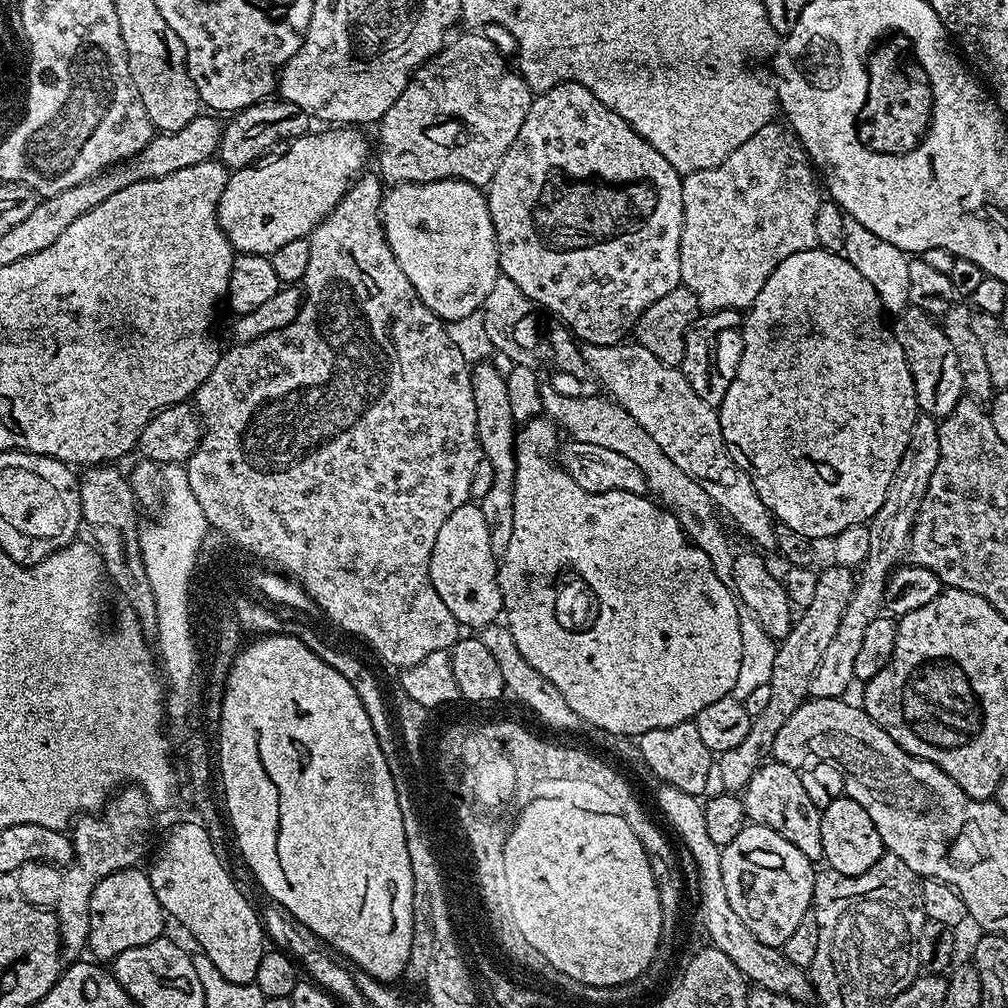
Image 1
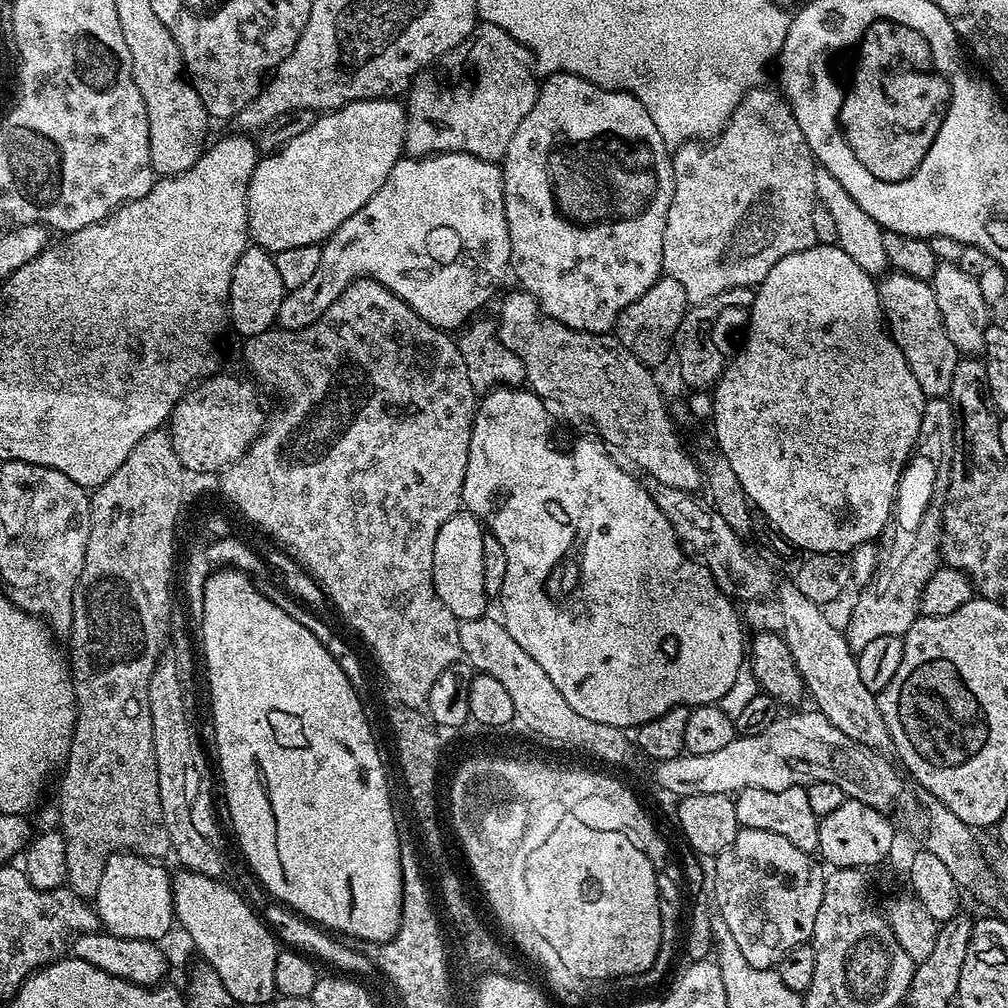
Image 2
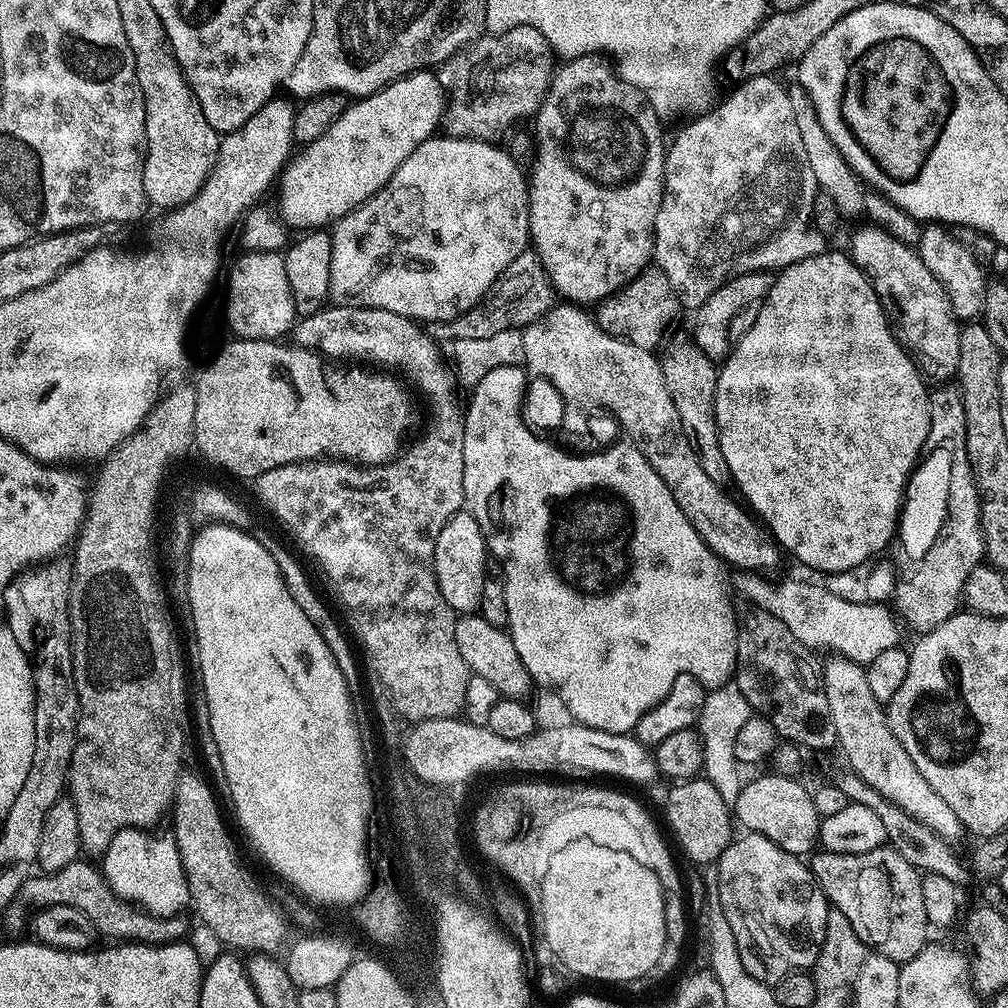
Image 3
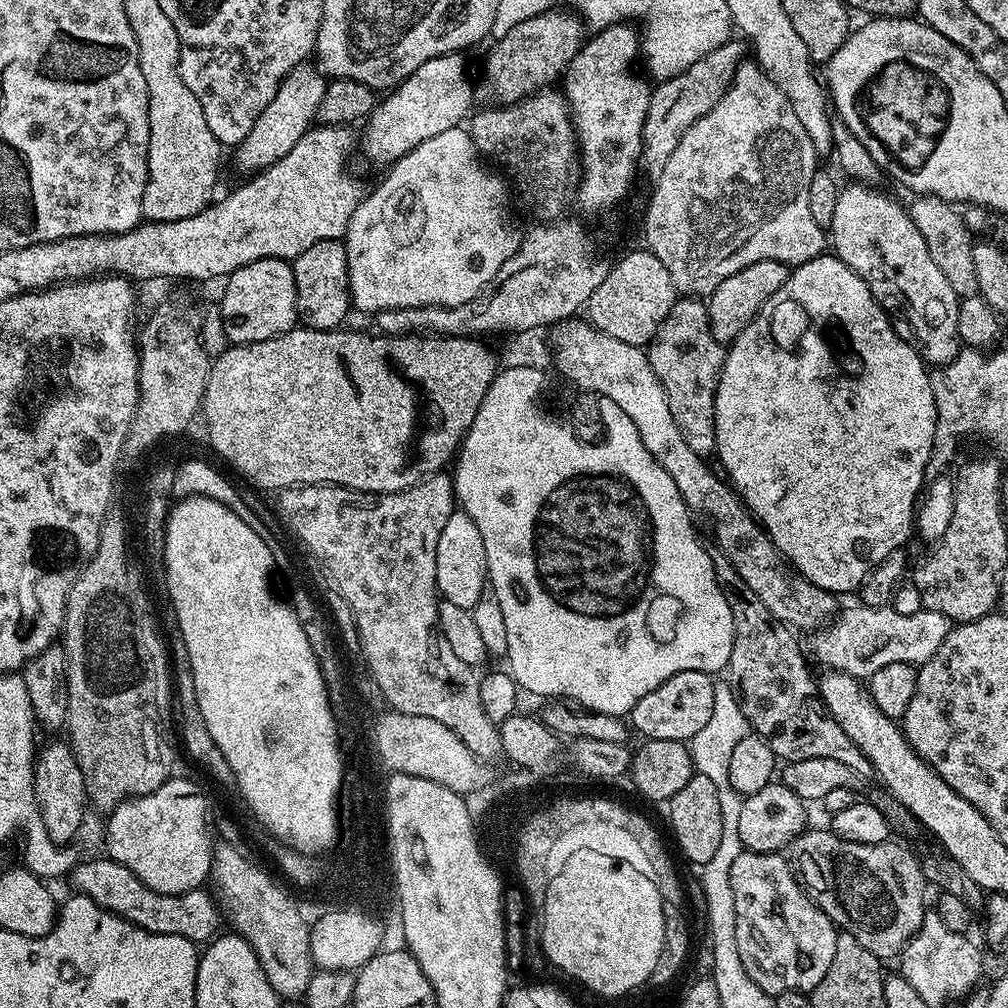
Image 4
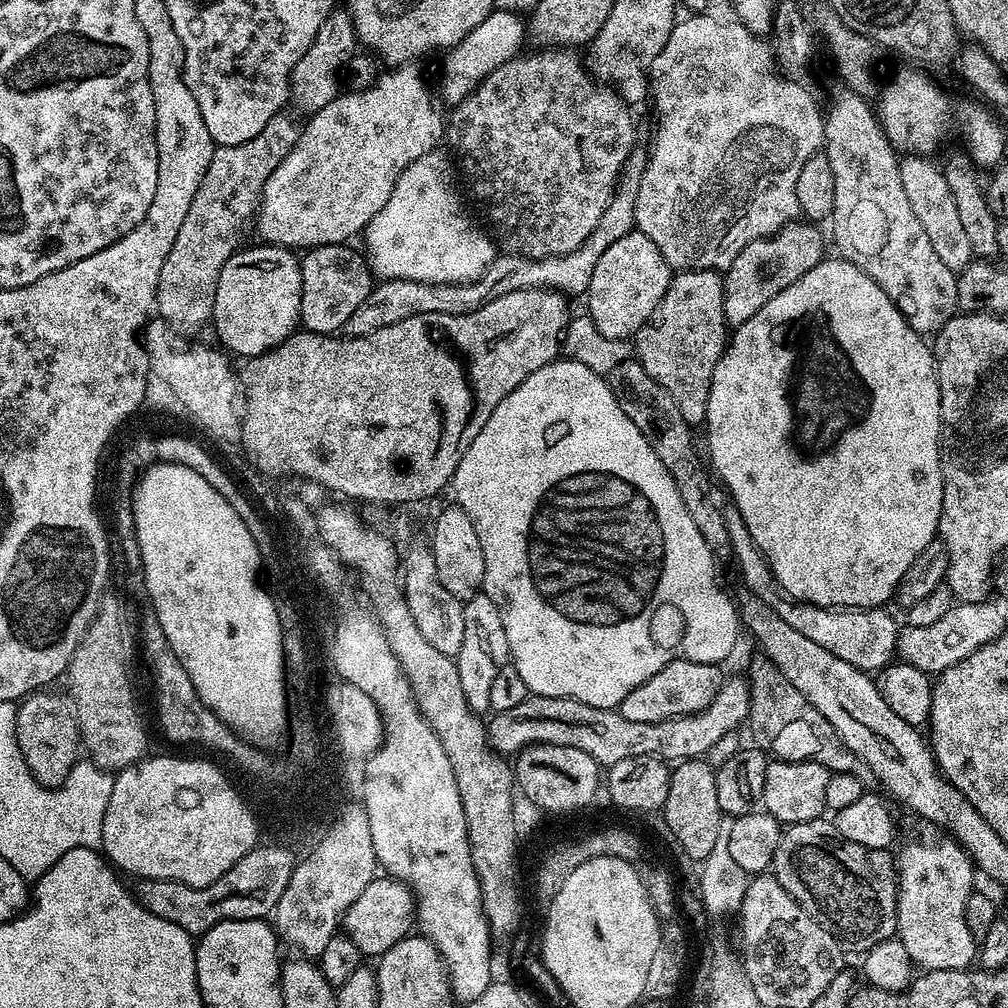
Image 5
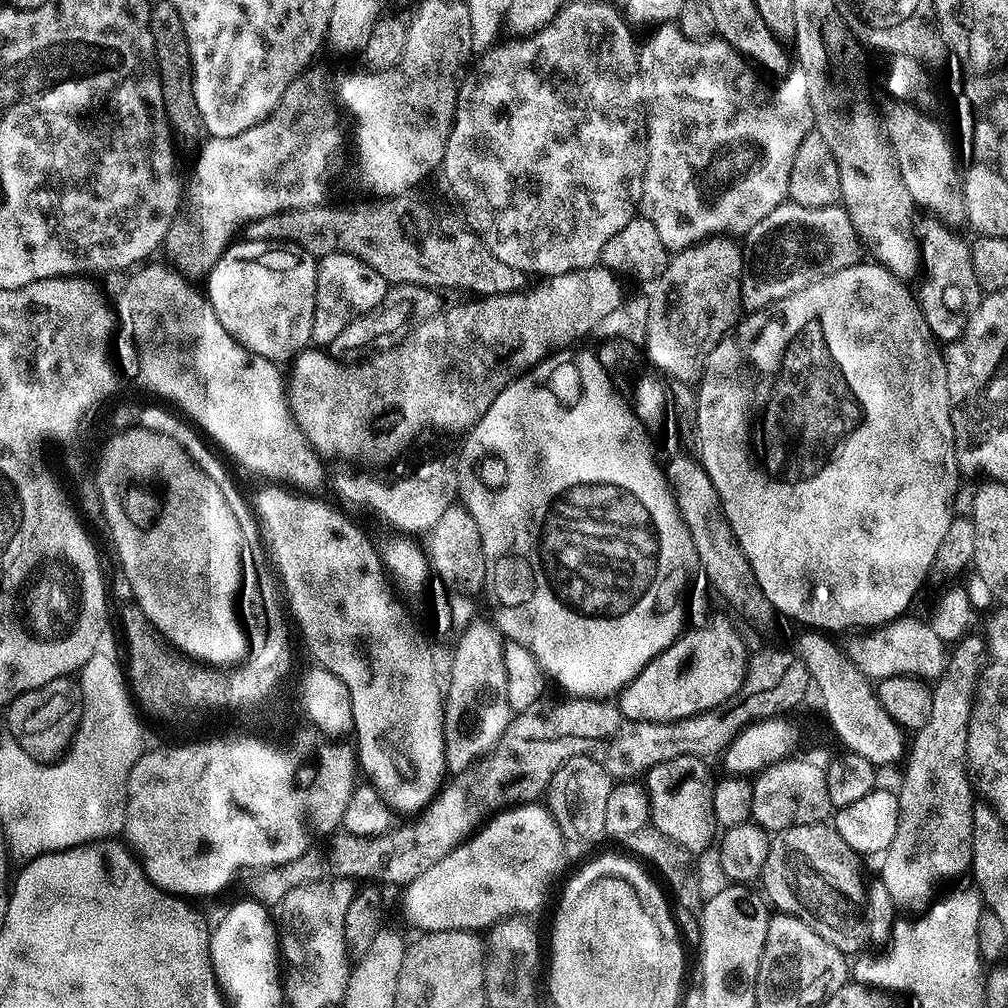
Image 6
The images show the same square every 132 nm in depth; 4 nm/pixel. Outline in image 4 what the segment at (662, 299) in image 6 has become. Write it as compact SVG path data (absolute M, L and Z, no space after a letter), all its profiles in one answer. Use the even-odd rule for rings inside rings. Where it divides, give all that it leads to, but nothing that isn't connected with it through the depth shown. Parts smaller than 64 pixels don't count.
M678 298L666 314L662 326L658 326L658 334L646 346L648 361L658 374L658 382L662 382L662 390L666 390L666 402L670 406L670 414L674 414L674 422L678 425L678 431L694 454L705 458L711 457L716 451L716 391L722 374L722 366L726 355L725 345L720 344L714 338L710 330L710 318L708 306L700 298Z

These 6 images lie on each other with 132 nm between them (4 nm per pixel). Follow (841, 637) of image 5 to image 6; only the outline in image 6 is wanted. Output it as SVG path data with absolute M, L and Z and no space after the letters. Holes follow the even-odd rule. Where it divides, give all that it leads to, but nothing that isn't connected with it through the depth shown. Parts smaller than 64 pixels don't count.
M908 619L893 620L891 624L849 635L846 645L849 662L873 682L891 676L935 678L942 675L946 663L946 644L934 634L927 619Z

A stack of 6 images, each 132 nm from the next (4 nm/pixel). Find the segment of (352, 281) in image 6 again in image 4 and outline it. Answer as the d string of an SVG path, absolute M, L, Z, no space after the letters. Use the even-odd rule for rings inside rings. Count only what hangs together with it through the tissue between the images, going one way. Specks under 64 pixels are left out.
M339 240L314 242L310 250L302 250L291 261L296 291L296 318L305 328L330 332L341 327L340 324L350 313L348 294L348 259L343 243Z

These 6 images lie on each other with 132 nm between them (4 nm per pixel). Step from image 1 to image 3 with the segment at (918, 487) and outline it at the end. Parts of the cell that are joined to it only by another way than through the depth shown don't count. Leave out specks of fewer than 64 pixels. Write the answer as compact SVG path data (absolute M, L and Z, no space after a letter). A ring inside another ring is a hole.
M936 386L928 393L929 441L951 442L948 513L934 546L926 550L924 557L913 567L916 569L909 574L908 580L901 579L897 583L894 595L895 615L903 623L905 620L916 634L934 630L946 622L946 618L956 615L962 604L970 570L974 570L985 559L984 535L980 530L980 496L968 467L968 451L964 449L964 404L960 401L959 391L955 387L948 387L952 386Z

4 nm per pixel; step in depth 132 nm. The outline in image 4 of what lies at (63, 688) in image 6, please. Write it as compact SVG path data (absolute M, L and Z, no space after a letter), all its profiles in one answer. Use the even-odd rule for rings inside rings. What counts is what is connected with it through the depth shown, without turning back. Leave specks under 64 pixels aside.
M61 740L50 741L41 752L39 749L34 760L34 783L40 821L46 826L46 834L50 834L55 844L68 846L84 824L84 808L89 807L89 802L78 758L72 753L71 743Z

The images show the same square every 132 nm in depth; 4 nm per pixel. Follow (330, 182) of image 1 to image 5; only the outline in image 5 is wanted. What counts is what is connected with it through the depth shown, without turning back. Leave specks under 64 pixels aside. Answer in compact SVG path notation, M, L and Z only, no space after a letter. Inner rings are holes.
M494 10L485 20L478 22L478 26L474 26L474 30L470 30L470 34L466 34L466 38L462 42L458 42L453 48L449 48L443 53L444 65L440 68L440 92L438 88L438 96L445 105L447 105L446 103L448 106L461 104L489 74L498 70L498 66L510 62L518 55L523 49L520 47L523 46L524 40L526 44L526 24L523 19L521 21L520 19L521 17L515 12Z

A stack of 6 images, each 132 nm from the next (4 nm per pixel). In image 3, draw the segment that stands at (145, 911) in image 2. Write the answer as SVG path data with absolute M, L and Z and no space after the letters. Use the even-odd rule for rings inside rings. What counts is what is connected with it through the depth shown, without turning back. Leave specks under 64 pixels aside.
M127 828L114 834L110 846L102 853L104 880L119 900L125 900L129 904L141 908L151 916L179 916L185 911L184 907L186 909L189 907L190 901L186 874L176 849L176 841L168 834L165 836L152 835L156 834L142 828Z

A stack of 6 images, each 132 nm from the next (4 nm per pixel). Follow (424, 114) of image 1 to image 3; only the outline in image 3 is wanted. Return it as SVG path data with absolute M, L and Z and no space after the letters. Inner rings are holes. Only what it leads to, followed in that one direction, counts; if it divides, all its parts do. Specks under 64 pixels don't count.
M520 24L505 32L485 34L465 44L457 52L445 60L438 68L440 87L446 93L444 106L444 119L442 128L449 136L456 136L460 140L487 140L500 142L504 135L515 126L519 120L535 117L536 112L542 106L542 102L548 93L548 87L552 85L554 71L554 53L551 46L534 30L534 26Z

